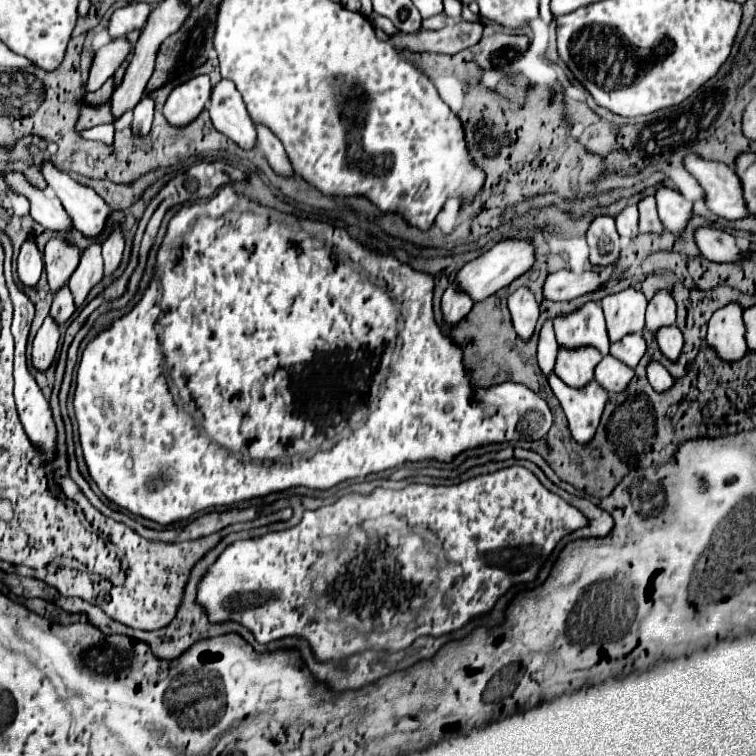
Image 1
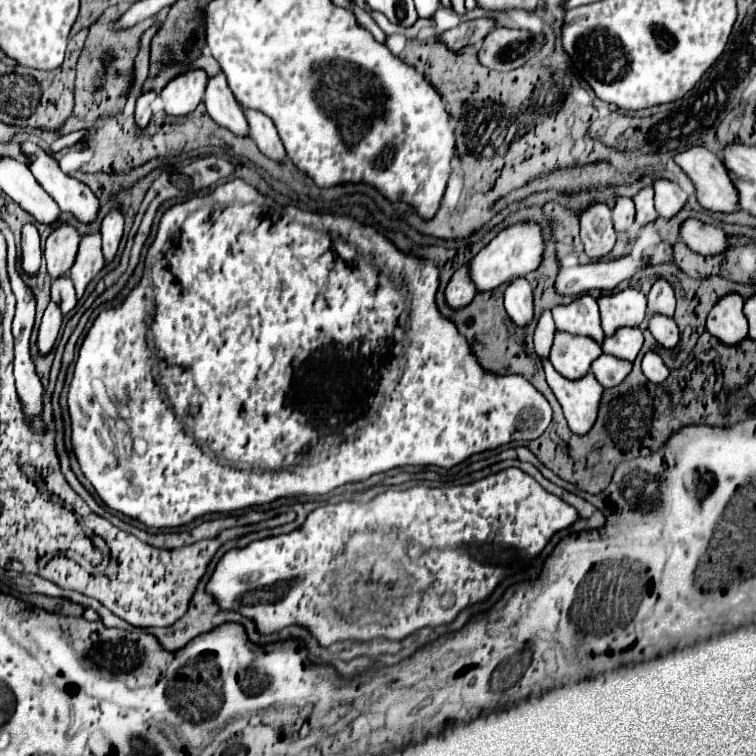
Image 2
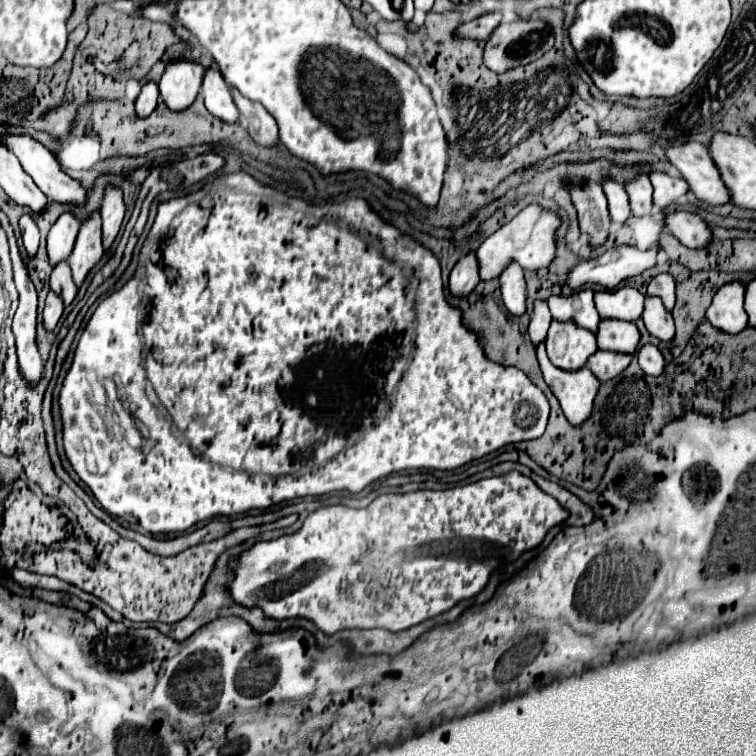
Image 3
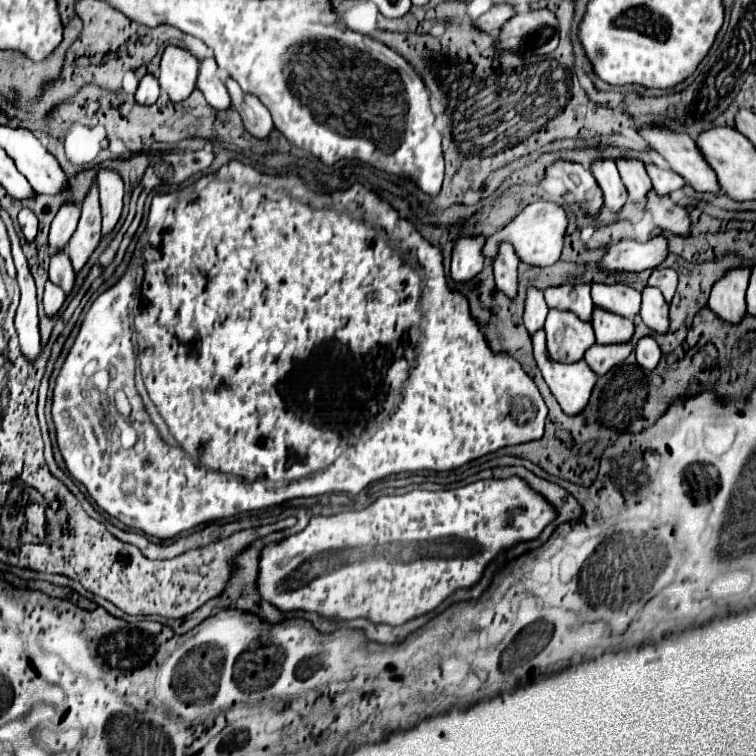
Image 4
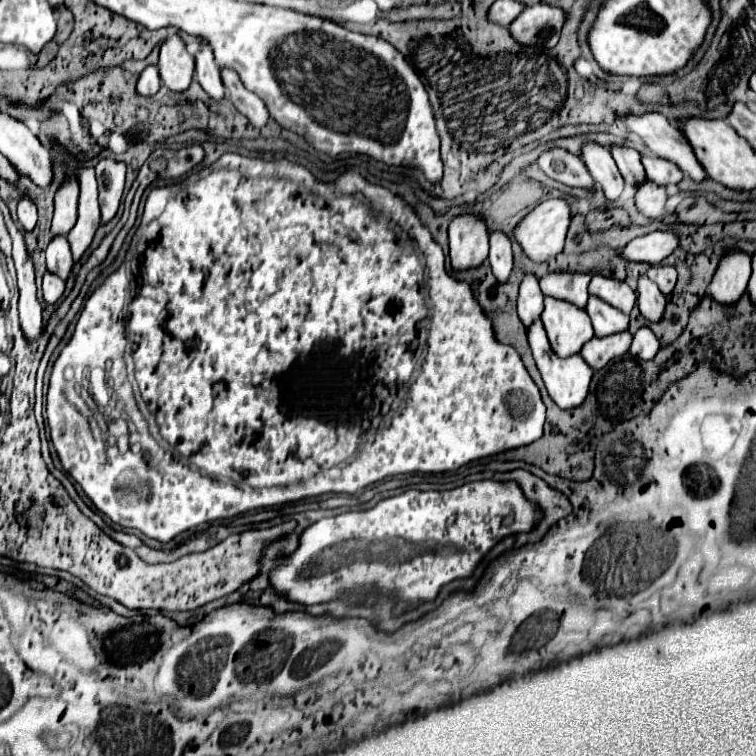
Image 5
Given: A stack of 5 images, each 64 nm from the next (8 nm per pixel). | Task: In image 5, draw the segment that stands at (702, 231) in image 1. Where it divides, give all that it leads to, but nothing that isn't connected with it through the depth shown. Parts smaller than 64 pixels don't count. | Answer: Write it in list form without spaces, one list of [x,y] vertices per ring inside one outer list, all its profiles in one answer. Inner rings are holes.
[[[644,180],[634,188],[634,200],[638,210],[648,216],[650,220],[664,220],[664,222],[676,222],[678,218],[674,214],[664,212],[666,204],[666,188],[660,188],[660,184],[652,184],[652,180]]]

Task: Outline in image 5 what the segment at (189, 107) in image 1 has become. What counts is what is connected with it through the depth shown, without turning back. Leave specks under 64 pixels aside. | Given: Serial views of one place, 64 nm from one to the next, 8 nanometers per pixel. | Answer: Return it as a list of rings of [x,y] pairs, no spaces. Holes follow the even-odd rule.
[[[176,34],[160,44],[160,78],[170,90],[186,90],[194,76],[194,56],[188,54],[184,40]]]

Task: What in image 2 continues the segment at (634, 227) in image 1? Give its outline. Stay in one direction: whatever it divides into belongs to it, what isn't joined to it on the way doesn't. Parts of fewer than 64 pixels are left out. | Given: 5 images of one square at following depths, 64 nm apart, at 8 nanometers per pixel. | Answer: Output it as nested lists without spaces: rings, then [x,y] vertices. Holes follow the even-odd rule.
[[[616,196],[616,204],[612,208],[612,220],[618,232],[626,232],[634,222],[634,202],[626,196]]]

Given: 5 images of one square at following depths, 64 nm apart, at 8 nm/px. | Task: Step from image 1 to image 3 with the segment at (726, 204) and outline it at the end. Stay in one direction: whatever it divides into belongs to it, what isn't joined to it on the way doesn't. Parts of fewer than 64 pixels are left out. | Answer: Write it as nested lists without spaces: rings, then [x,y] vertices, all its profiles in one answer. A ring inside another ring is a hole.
[[[700,142],[670,144],[664,148],[668,162],[682,174],[698,200],[708,204],[724,204],[730,192],[724,186],[718,168],[712,164],[708,148]]]

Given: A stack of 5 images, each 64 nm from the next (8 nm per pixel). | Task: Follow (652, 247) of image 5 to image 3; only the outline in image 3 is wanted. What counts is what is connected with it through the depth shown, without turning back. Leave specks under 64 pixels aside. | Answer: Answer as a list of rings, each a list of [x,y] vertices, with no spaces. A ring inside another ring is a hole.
[[[616,246],[606,250],[594,260],[580,262],[568,274],[568,284],[572,290],[578,290],[582,284],[602,284],[608,290],[614,290],[620,280],[638,276],[648,268],[656,266],[656,256],[660,248],[638,250],[634,246]]]

